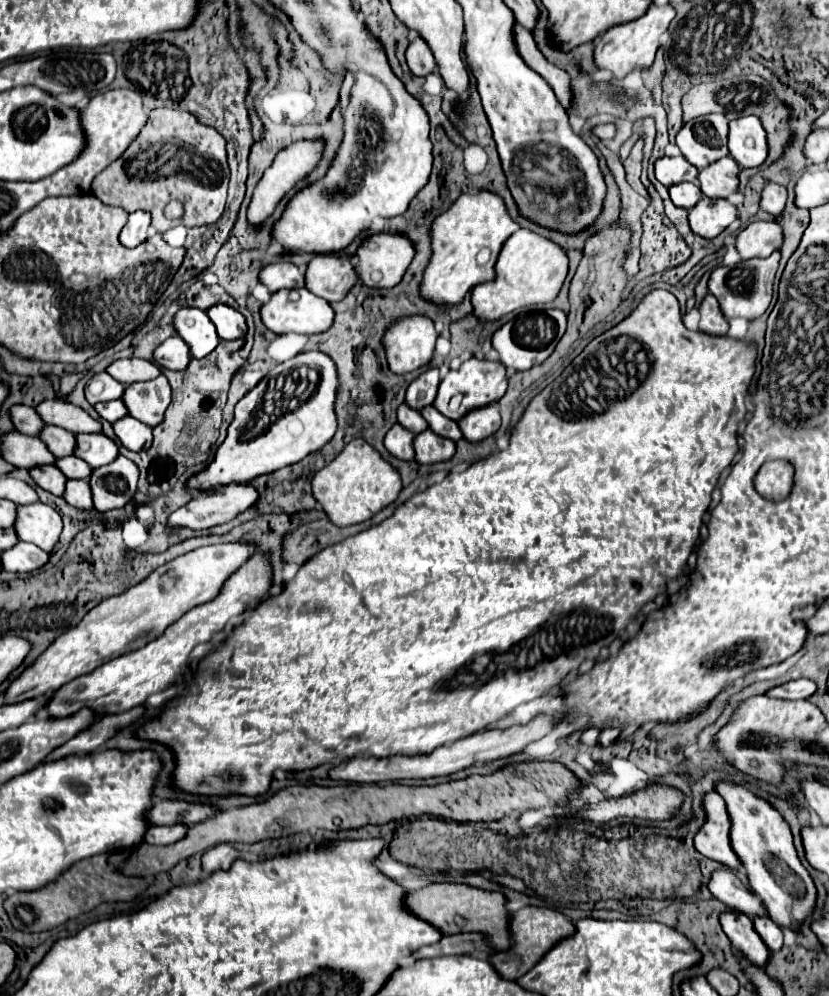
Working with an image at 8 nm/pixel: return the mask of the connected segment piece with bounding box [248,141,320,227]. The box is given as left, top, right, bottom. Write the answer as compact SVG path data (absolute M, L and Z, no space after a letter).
M296 141L294 145L290 145L282 153L278 153L278 157L270 165L270 169L266 169L262 181L258 183L258 189L254 191L252 203L248 207L248 221L254 227L258 227L264 219L268 219L274 213L276 205L280 203L280 199L296 185L296 181L302 179L302 177L306 177L308 171L312 167L316 167L318 159L320 159L320 145L316 141Z

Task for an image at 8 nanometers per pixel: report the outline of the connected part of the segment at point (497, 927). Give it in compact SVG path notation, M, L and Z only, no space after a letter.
M432 883L418 891L406 893L404 905L418 919L436 927L442 935L456 933L482 933L488 945L494 951L510 949L510 931L508 931L508 911L504 907L506 899L502 893L490 893L468 885L450 885L450 883Z

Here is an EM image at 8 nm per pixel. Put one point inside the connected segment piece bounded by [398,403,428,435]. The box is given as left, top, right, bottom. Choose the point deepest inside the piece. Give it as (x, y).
(407, 418)

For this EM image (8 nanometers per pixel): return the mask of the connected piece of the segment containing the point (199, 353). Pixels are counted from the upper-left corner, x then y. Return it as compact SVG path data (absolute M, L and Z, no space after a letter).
M184 307L174 315L172 323L176 335L188 345L190 355L196 359L206 357L206 353L220 343L220 337L214 333L214 325L210 325L206 313L200 309Z

